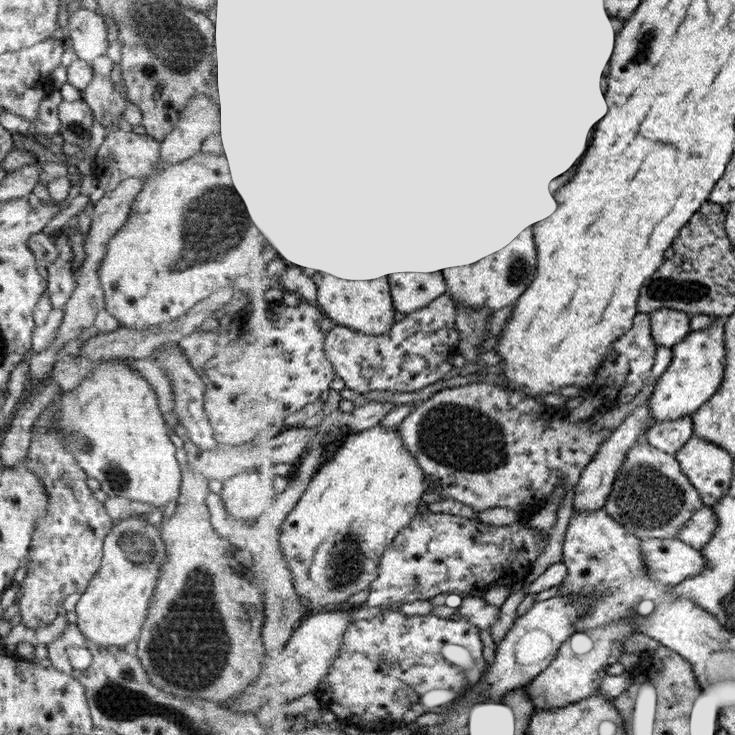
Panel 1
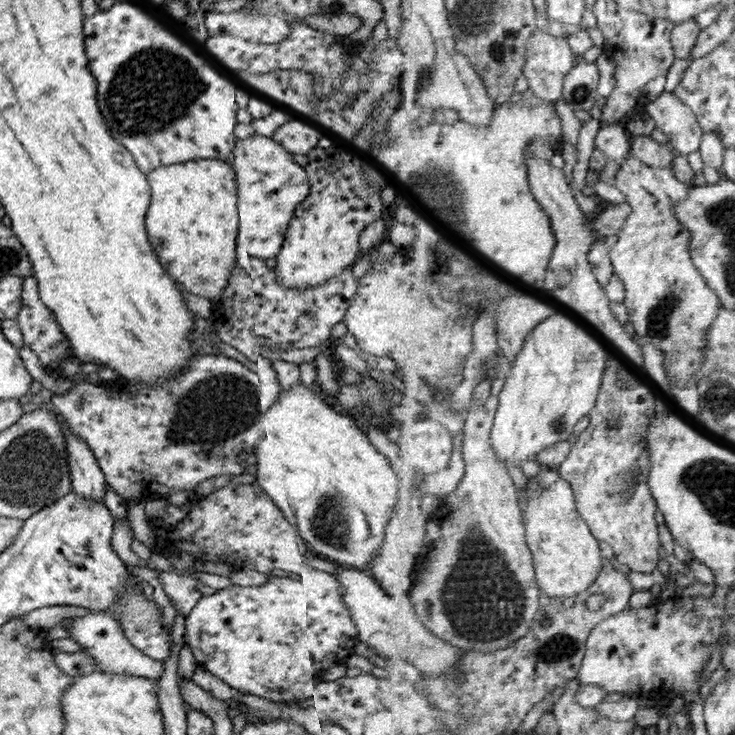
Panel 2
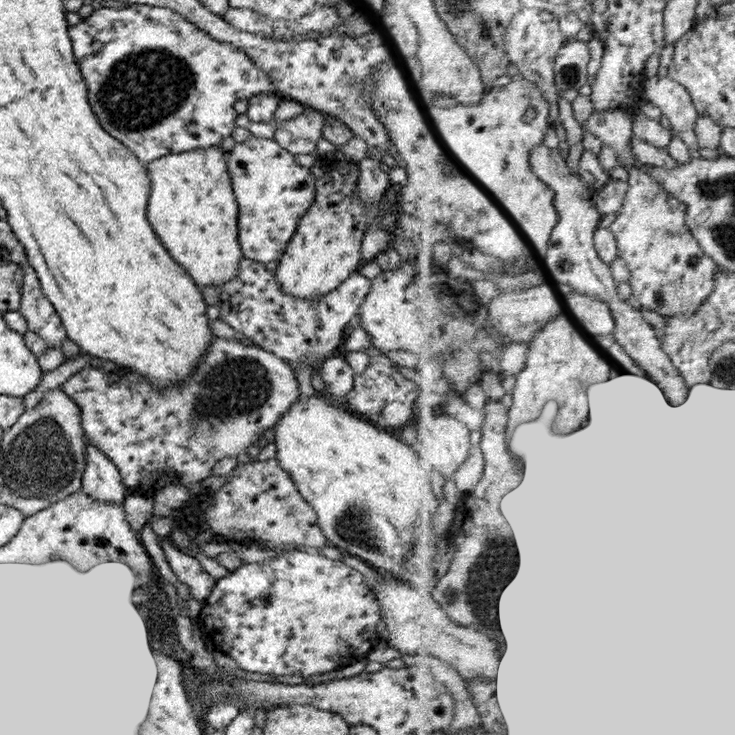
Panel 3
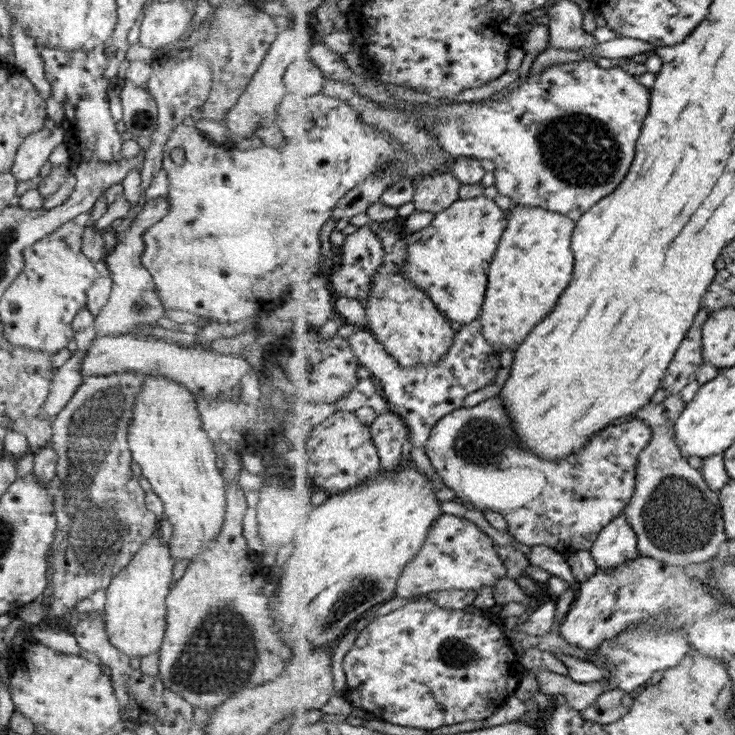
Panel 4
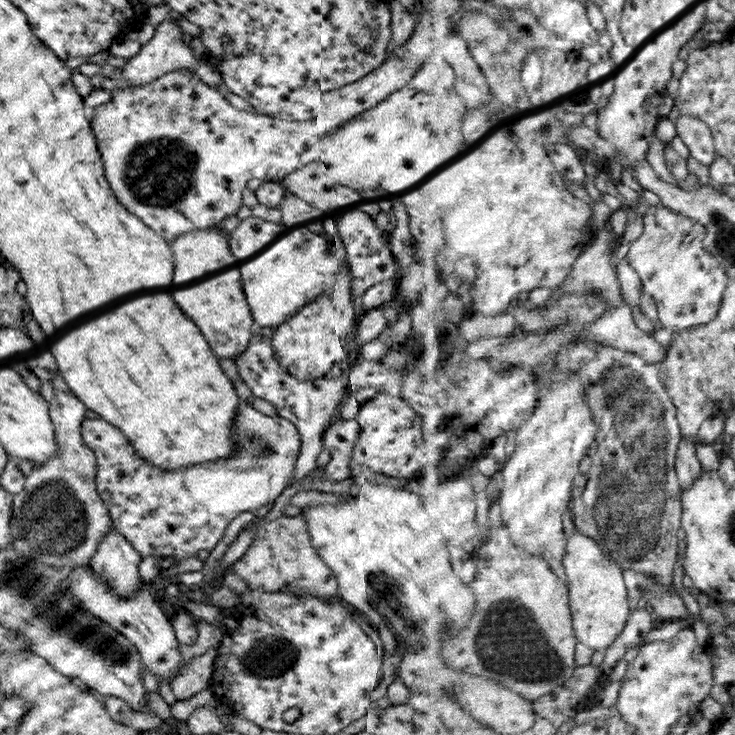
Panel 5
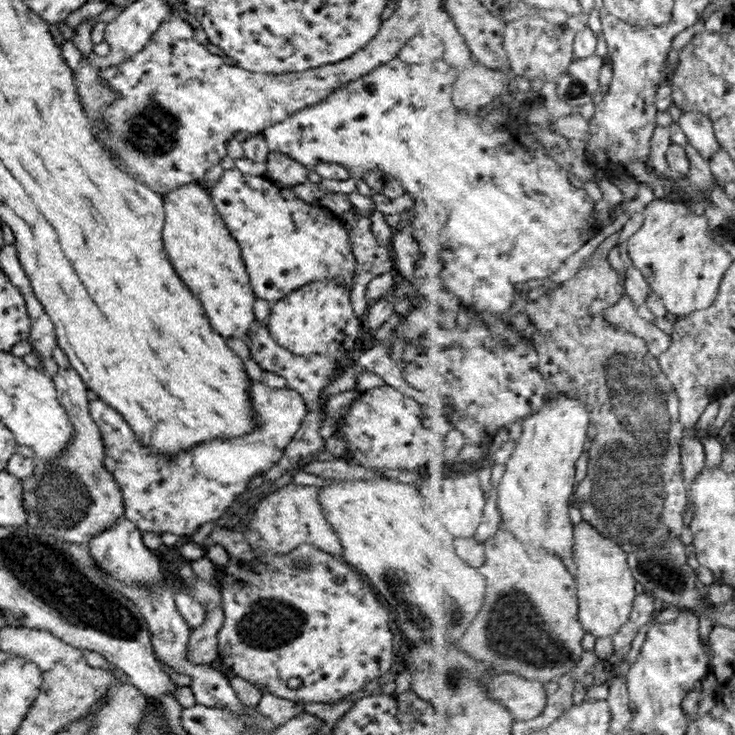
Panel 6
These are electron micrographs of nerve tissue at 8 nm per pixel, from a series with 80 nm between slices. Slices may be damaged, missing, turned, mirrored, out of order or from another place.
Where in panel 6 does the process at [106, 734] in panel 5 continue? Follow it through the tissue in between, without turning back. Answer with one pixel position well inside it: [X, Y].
[70, 688]

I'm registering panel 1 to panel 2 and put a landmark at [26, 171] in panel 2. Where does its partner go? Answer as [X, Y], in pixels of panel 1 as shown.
[653, 205]

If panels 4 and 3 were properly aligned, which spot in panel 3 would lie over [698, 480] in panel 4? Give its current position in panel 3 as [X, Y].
[20, 427]

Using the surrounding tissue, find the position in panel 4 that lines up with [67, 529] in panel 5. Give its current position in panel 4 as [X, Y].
[663, 528]

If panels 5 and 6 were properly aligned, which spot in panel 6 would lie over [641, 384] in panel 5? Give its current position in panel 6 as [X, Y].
[644, 370]

